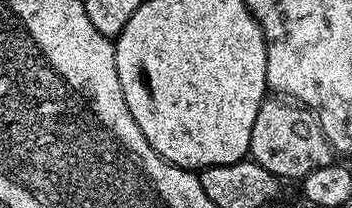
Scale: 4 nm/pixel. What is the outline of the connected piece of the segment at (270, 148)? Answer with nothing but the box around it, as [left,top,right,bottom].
[250,98,333,181]

